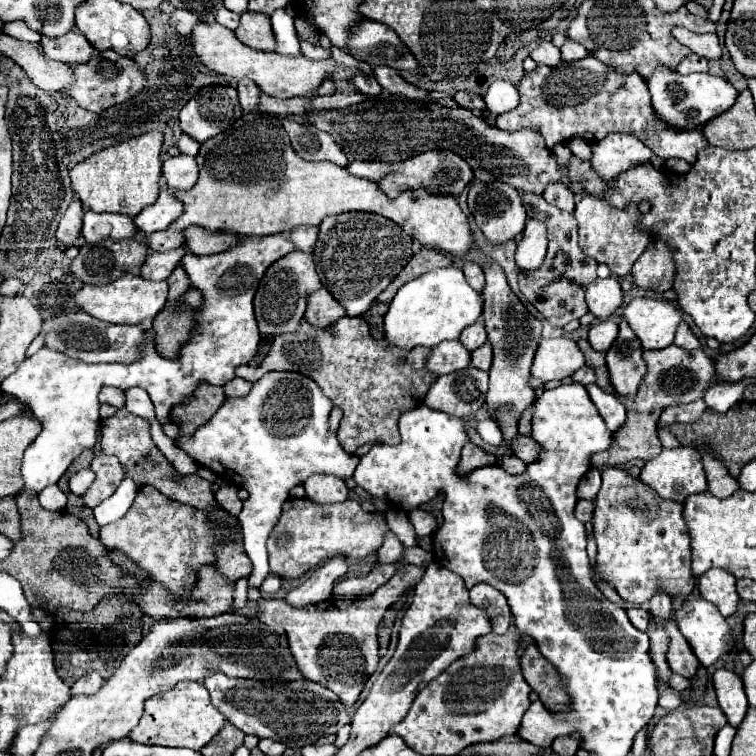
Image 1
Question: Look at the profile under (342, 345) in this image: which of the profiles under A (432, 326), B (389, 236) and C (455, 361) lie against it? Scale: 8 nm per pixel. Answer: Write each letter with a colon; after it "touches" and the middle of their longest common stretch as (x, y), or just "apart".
A: touches (403, 347)
B: touches (340, 303)
C: touches (424, 365)

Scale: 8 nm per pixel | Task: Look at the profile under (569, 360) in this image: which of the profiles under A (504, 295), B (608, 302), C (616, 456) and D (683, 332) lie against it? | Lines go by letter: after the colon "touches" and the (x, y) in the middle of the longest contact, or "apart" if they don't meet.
A: touches (533, 357)
B: apart
C: apart
D: apart

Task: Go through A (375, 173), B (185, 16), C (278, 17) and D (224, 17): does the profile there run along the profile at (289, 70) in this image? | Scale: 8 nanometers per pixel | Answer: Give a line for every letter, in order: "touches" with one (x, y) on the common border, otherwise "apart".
A: apart
B: touches (192, 28)
C: touches (287, 54)
D: touches (225, 26)

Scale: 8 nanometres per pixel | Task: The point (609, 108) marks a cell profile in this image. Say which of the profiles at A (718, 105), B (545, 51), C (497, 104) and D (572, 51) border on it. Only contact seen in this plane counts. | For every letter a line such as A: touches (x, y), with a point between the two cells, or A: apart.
A: touches (660, 119)
B: touches (549, 65)
C: touches (516, 106)
D: touches (575, 60)

